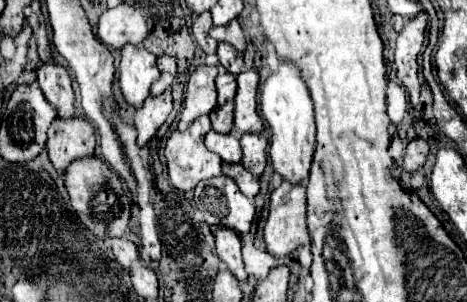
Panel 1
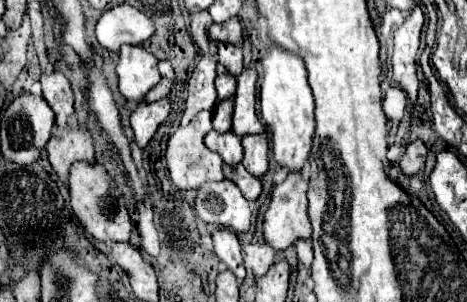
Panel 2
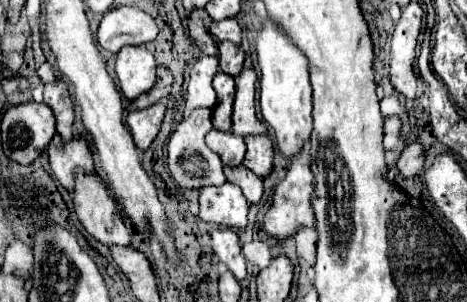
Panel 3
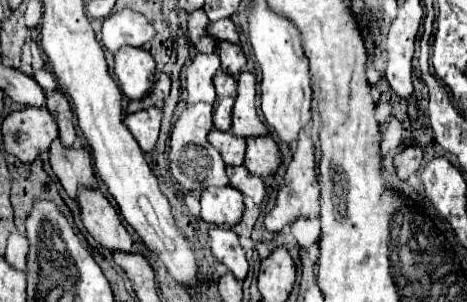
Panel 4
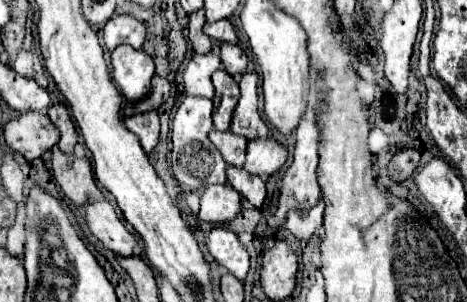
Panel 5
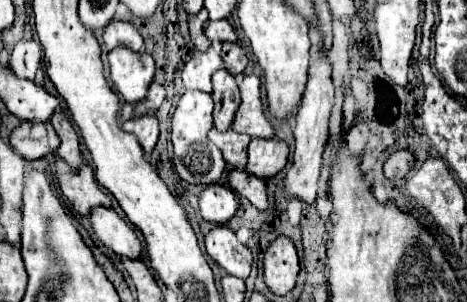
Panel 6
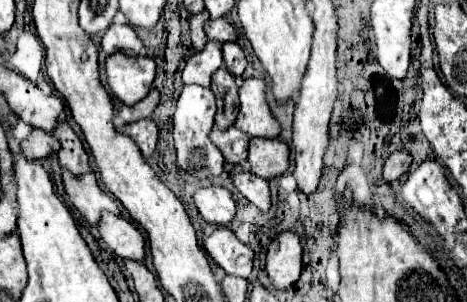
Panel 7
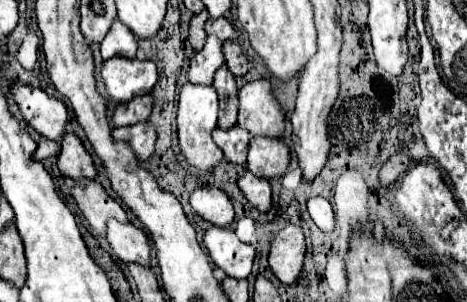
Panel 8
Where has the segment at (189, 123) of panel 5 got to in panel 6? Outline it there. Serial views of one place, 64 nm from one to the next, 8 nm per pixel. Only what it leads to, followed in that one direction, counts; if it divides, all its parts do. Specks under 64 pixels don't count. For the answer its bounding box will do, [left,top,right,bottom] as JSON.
[170,90,226,186]

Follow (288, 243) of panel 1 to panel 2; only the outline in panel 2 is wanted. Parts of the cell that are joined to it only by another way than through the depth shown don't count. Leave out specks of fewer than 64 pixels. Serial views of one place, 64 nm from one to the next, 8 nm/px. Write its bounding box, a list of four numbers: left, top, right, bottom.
[264,174,312,250]

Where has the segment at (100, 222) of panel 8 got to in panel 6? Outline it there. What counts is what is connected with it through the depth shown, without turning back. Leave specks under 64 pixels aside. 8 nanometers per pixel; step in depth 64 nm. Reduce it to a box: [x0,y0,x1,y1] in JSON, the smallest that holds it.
[56,158,110,216]

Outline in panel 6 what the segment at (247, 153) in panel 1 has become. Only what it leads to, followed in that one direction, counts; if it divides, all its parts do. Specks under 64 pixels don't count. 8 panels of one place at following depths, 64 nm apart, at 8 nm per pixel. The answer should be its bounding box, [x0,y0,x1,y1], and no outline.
[246,138,288,178]

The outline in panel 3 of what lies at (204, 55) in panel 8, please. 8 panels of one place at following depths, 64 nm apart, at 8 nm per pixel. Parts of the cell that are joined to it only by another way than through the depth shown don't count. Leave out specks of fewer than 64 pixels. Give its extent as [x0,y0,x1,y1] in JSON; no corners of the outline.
[184,56,218,116]

